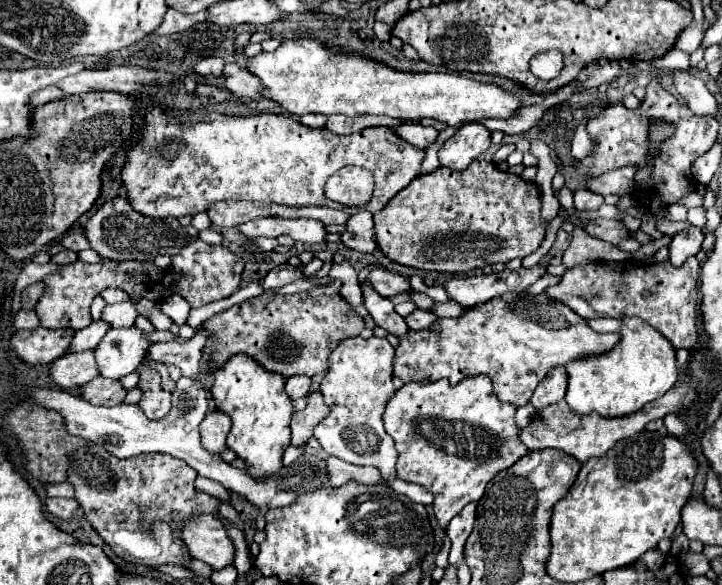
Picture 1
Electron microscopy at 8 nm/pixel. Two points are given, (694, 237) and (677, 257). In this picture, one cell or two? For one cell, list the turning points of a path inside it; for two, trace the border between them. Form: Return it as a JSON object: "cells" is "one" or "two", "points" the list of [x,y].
{"cells":"one","points":[[683,245]]}

